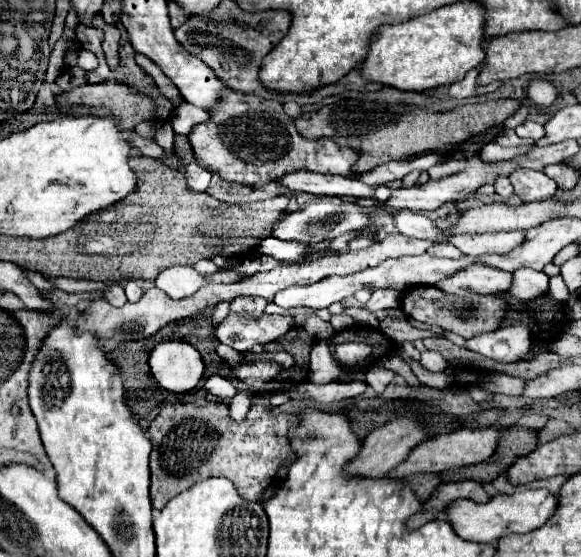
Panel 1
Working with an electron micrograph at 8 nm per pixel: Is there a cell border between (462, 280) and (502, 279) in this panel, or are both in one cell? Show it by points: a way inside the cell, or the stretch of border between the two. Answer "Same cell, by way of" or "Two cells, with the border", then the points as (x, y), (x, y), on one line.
Same cell, by way of (500, 280)

